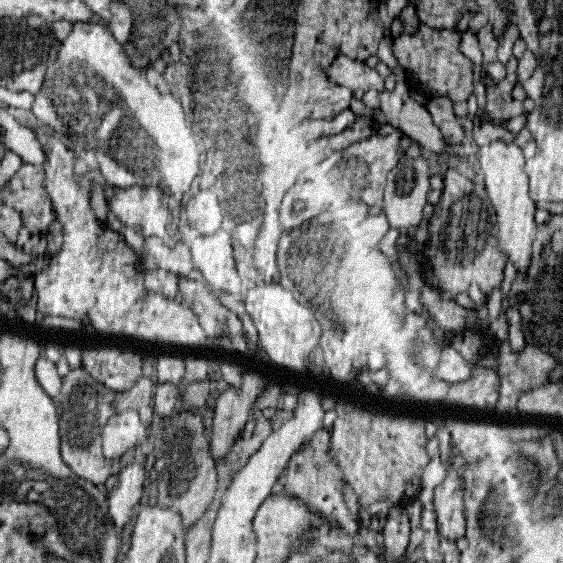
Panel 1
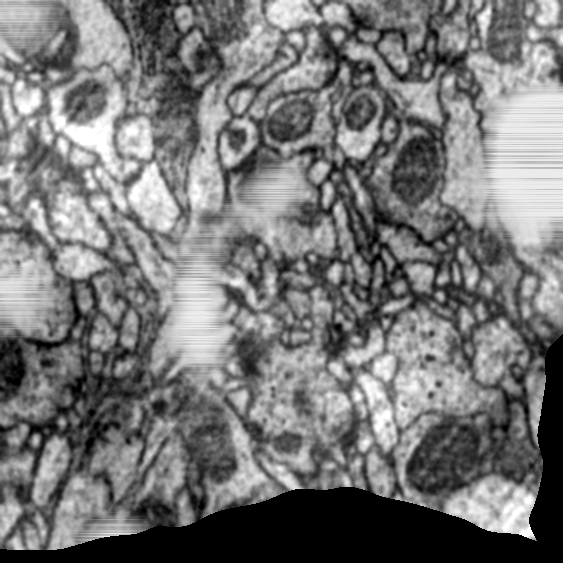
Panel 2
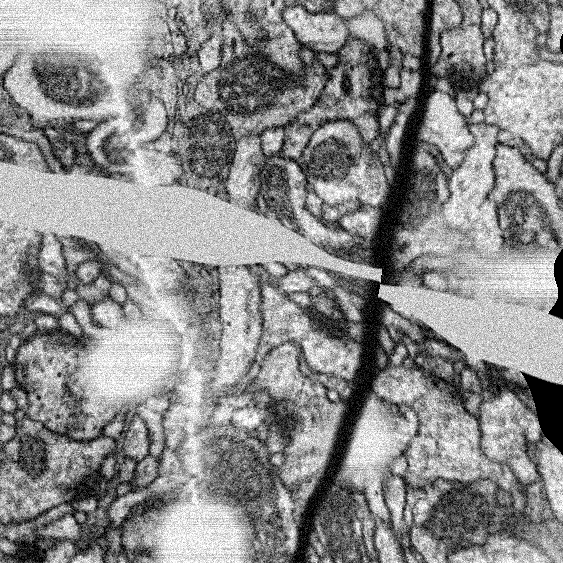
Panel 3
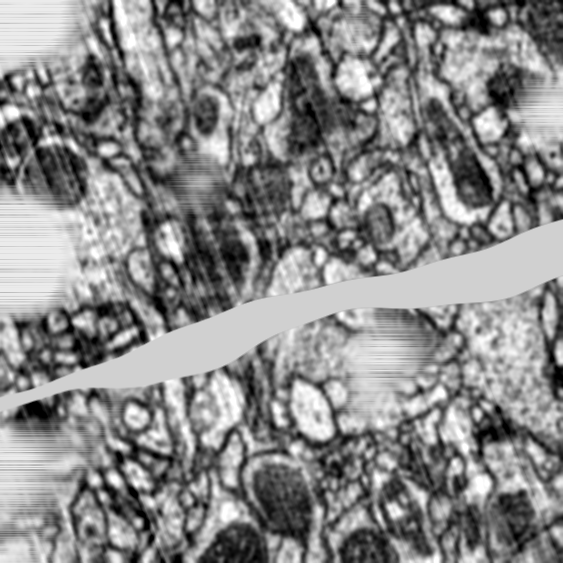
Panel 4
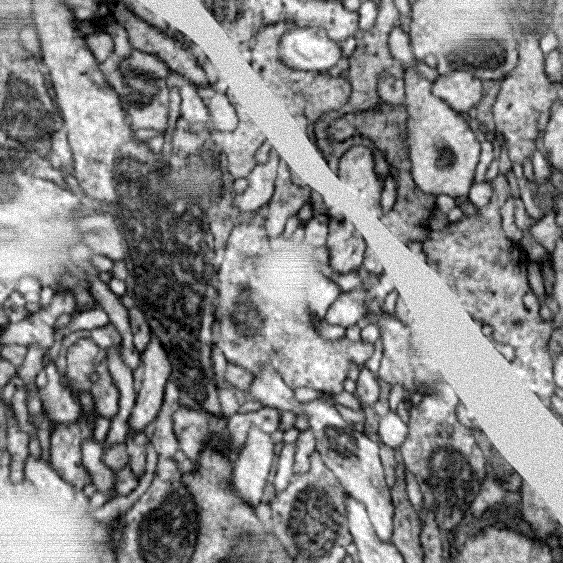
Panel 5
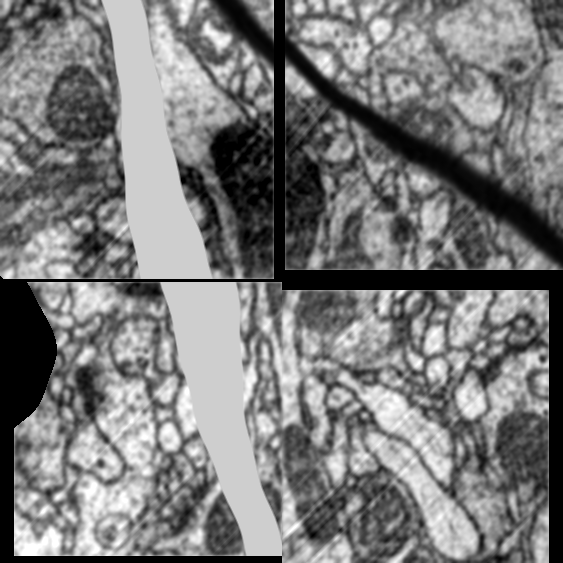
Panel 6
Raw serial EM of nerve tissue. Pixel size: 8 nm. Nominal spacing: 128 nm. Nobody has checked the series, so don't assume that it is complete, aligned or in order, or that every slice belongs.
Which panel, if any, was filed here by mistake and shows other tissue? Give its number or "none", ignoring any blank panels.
none

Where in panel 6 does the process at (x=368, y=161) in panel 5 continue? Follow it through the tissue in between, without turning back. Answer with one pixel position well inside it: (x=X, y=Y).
(x=436, y=213)

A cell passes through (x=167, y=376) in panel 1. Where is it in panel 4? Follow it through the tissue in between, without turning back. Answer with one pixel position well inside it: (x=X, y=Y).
(x=200, y=488)

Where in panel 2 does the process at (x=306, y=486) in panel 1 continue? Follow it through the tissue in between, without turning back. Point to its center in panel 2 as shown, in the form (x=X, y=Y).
(x=286, y=477)

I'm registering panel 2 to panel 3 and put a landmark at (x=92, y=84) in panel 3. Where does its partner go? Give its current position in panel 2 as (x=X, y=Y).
(x=55, y=26)

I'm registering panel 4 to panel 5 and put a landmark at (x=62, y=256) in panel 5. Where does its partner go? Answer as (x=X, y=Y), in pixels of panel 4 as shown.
(x=113, y=260)

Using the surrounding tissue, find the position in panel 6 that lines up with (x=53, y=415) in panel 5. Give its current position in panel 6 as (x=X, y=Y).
(x=105, y=404)

